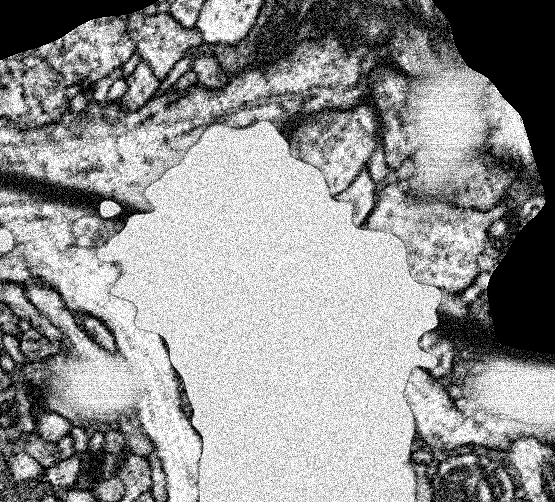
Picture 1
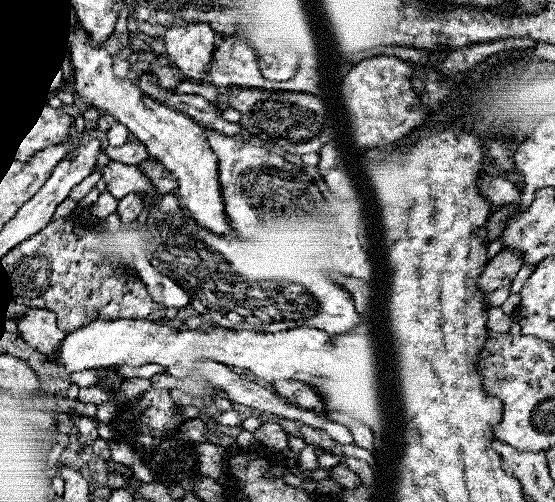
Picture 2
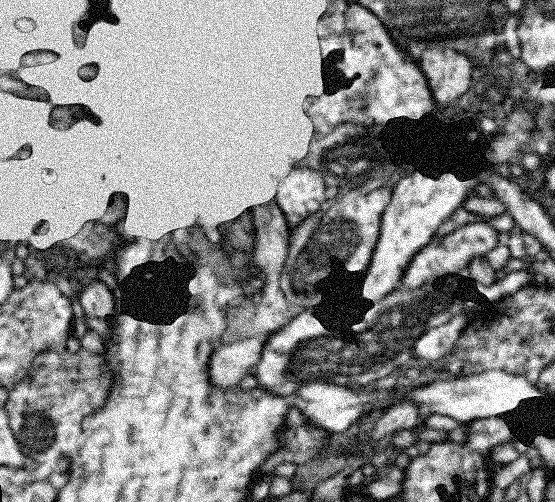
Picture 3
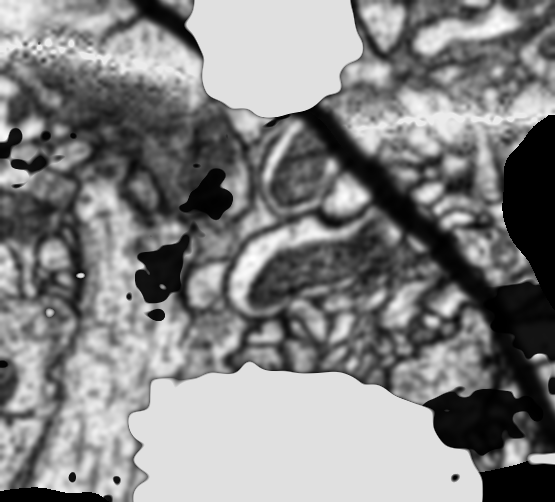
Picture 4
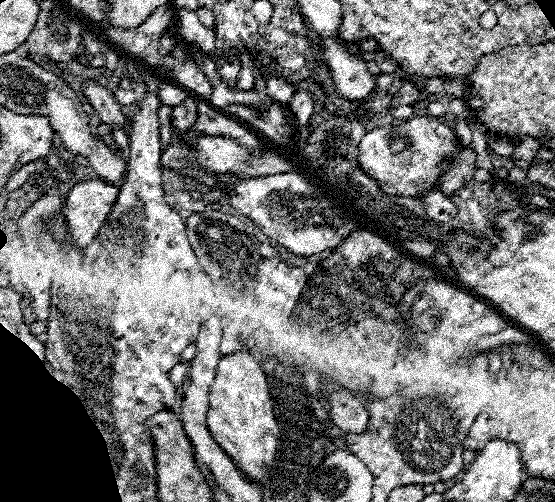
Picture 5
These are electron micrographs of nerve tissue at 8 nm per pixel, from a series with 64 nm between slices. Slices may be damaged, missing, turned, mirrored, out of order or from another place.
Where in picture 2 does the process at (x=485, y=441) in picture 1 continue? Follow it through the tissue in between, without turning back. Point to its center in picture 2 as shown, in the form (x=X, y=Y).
(x=171, y=137)

